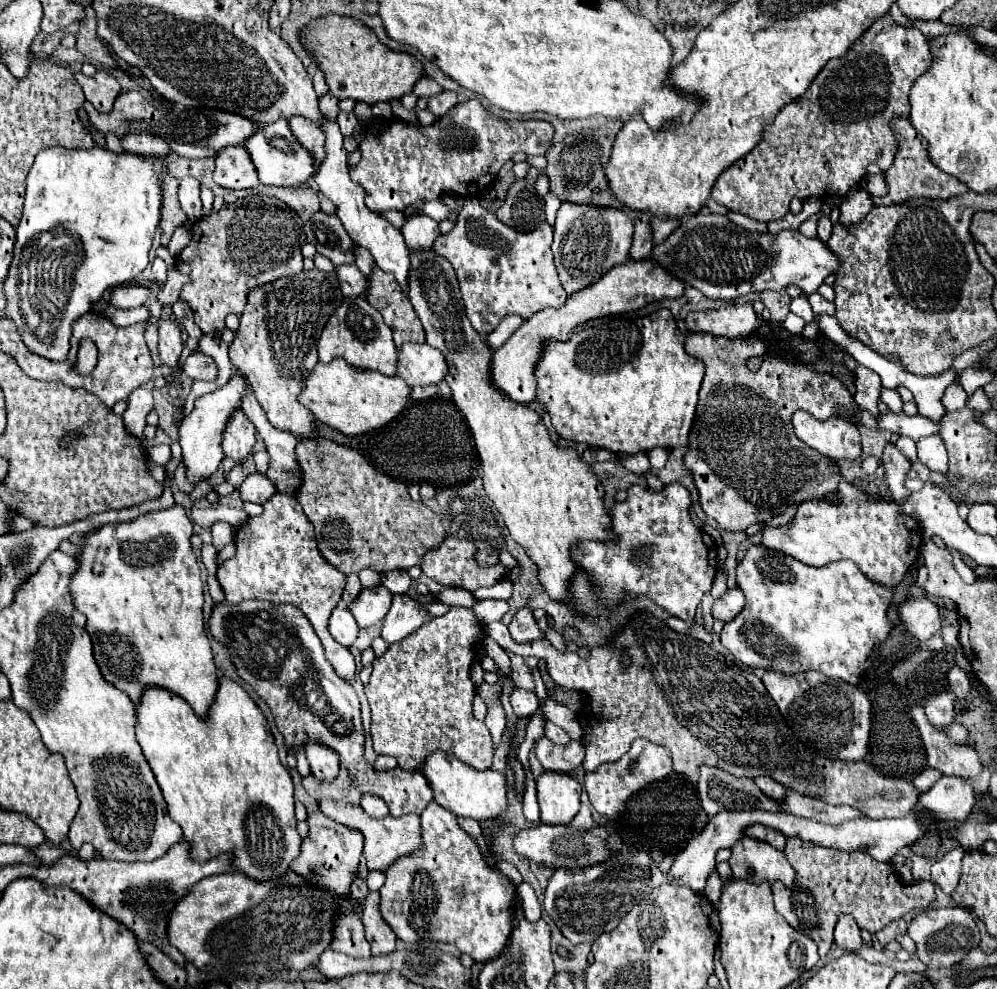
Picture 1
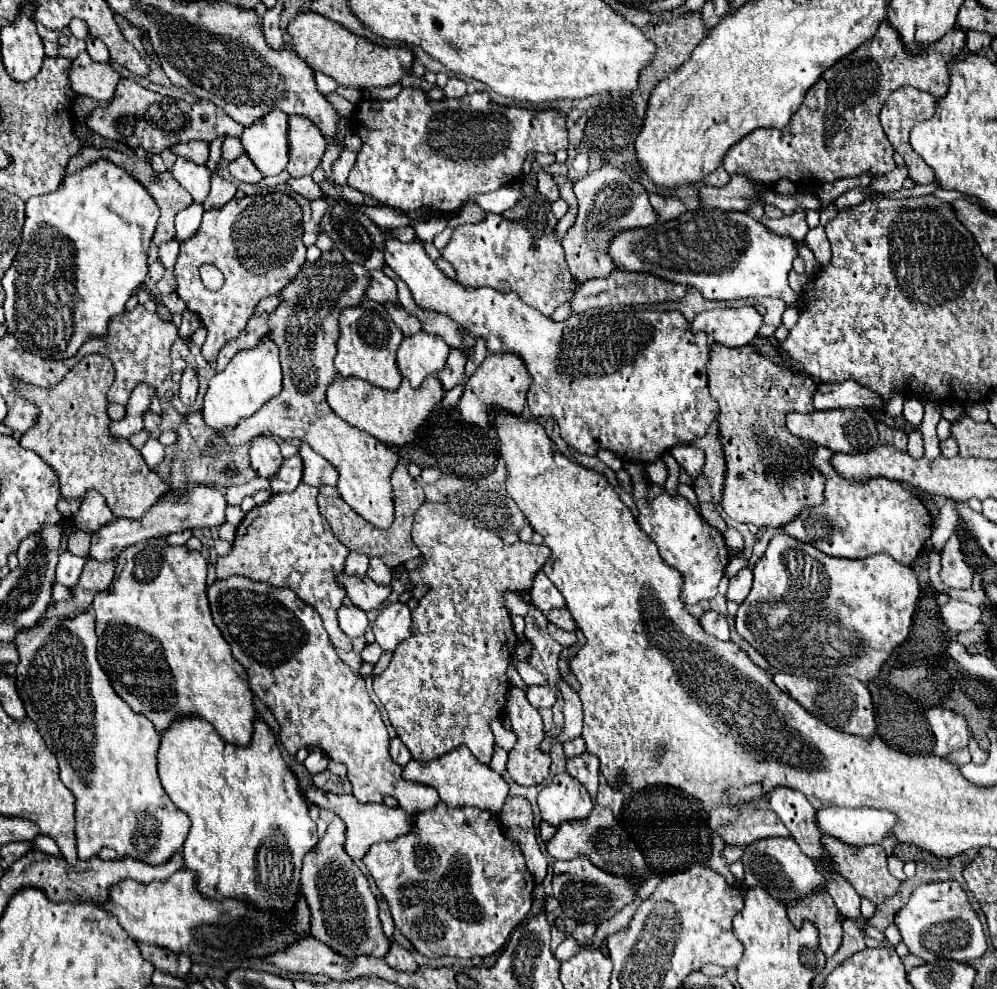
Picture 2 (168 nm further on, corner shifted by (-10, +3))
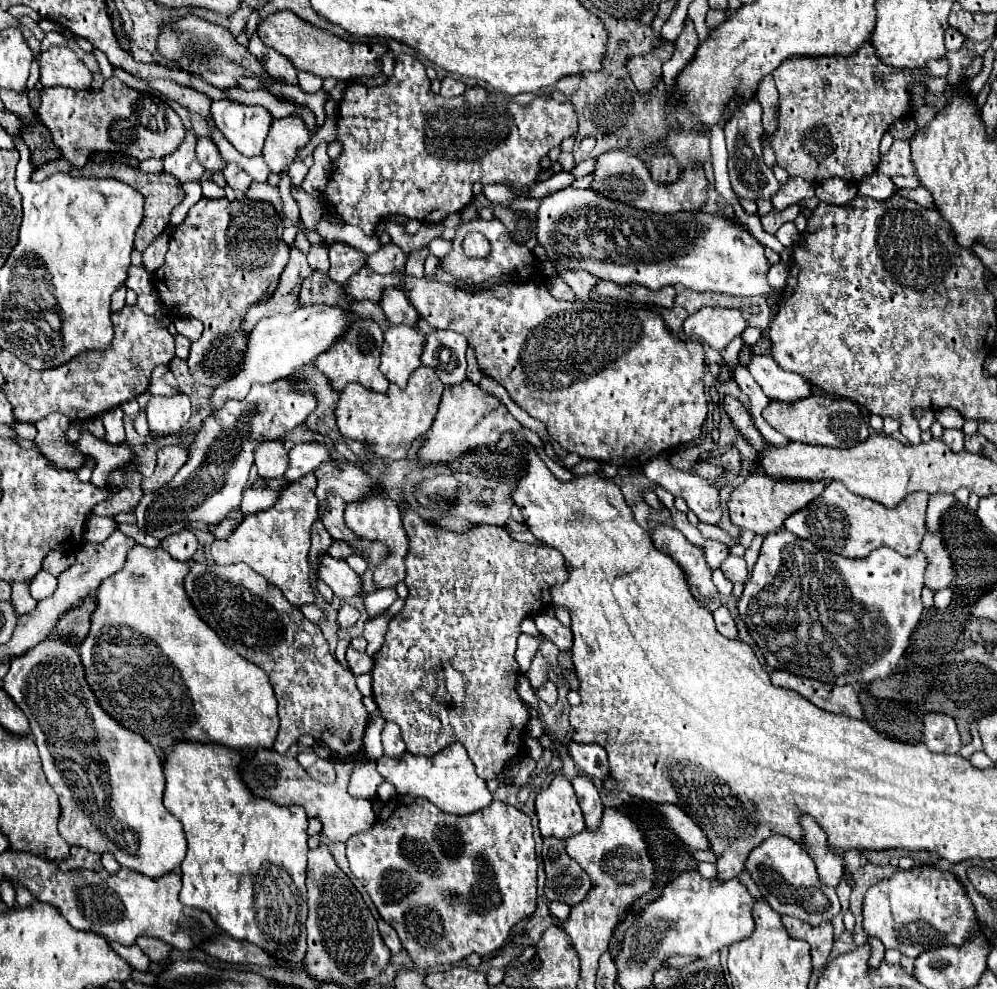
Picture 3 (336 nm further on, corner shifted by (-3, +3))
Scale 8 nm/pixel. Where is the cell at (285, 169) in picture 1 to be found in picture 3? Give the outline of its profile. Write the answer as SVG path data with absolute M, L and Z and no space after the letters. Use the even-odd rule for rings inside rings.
M218 99L210 105L212 119L222 135L246 157L260 155L272 115L258 105L242 105L232 99Z

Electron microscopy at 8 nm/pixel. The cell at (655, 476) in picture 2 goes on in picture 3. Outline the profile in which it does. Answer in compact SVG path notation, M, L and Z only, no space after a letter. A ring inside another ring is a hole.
M666 455L652 457L644 467L644 475L656 481L662 489L672 493L674 497L682 497L702 523L708 523L708 525L720 523L722 503L720 503L718 487L710 485L704 479L696 479L696 475L692 473L684 473L670 467Z

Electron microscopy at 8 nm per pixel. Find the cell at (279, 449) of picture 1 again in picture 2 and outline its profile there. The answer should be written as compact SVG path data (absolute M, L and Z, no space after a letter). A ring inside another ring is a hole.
M305 441L299 443L299 455L303 459L303 483L321 487L321 485L337 485L335 467L325 461L319 453L315 453Z

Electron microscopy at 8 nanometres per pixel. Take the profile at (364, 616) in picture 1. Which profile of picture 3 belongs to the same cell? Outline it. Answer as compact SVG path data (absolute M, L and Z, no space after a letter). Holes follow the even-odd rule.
M328 553L320 555L318 581L326 583L332 589L332 593L340 599L350 599L350 597L362 595L360 577L348 567L346 561L332 559Z

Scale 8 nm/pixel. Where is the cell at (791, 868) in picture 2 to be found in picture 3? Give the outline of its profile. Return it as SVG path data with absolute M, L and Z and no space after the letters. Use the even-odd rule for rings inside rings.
M784 835L768 837L764 843L760 843L760 847L750 853L746 871L760 885L764 899L778 915L792 915L816 927L822 921L832 921L840 913L840 901L836 891L820 881L812 857L794 839L786 839Z

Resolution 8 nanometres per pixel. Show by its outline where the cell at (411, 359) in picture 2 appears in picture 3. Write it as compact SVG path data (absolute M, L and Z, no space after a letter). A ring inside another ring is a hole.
M390 325L384 333L380 349L380 371L398 387L406 387L408 377L420 367L420 355L424 347L424 335L414 327Z

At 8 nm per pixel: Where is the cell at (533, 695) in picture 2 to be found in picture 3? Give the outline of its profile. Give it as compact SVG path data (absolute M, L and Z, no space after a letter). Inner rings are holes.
M546 681L546 683L542 683L542 687L538 689L538 699L540 701L544 701L546 705L554 705L556 703L556 697L558 697L558 693L556 693L556 685L554 685L554 681Z

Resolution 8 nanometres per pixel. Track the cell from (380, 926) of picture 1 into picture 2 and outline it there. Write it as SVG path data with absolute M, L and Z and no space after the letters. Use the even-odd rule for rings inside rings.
M393 939L389 941L389 951L385 955L385 961L395 967L395 969L401 969L401 971L415 971L417 969L417 963L413 959L413 955L409 953L409 949L405 949L403 945L395 943Z

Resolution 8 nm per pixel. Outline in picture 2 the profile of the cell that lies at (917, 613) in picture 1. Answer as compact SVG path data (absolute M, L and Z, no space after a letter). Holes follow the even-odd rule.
M953 599L941 607L941 621L951 631L969 631L981 621L981 609Z

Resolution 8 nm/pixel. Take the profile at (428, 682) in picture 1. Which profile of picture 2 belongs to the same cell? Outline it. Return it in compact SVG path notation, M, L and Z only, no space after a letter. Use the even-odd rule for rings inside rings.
M423 503L415 513L411 535L423 555L423 565L411 573L411 581L427 583L431 591L429 597L423 597L419 607L413 611L413 637L403 641L395 649L389 667L381 675L373 677L373 691L383 703L397 737L411 751L413 759L431 761L459 745L467 745L479 763L489 765L495 747L489 721L503 715L503 703L509 691L505 671L517 645L509 613L503 605L503 593L531 589L535 573L549 559L551 551L547 551L545 545L521 541L505 545L495 533L465 521L443 503Z

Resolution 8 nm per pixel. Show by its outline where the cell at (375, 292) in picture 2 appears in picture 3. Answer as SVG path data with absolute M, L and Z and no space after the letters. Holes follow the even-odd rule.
M384 291L380 307L382 307L386 319L394 325L416 327L420 321L418 311L408 303L404 291Z

